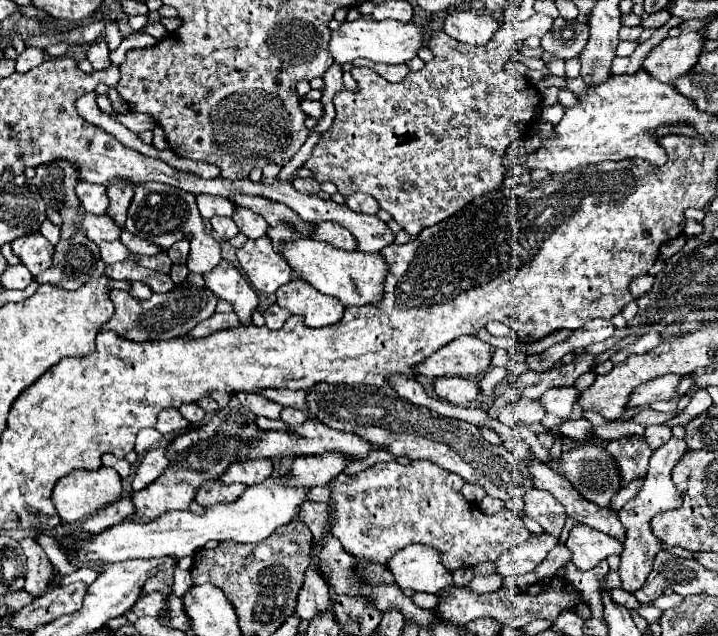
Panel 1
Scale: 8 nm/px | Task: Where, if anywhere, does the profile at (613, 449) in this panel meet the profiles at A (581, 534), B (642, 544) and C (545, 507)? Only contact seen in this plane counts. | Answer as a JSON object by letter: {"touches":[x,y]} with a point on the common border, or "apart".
{"A":"apart","B":{"touches":[648,464]},"C":"apart"}

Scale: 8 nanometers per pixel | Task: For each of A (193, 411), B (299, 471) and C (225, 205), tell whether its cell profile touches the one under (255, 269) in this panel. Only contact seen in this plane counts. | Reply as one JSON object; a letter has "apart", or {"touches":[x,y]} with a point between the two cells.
{"A":"apart","B":"apart","C":"apart"}

